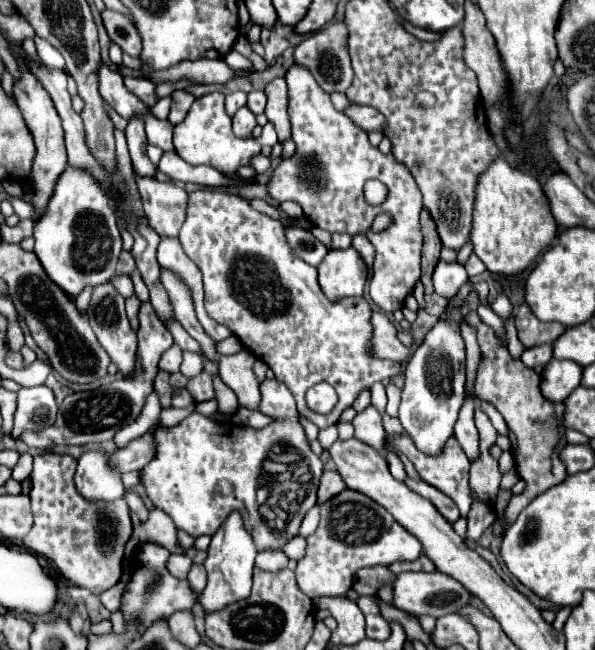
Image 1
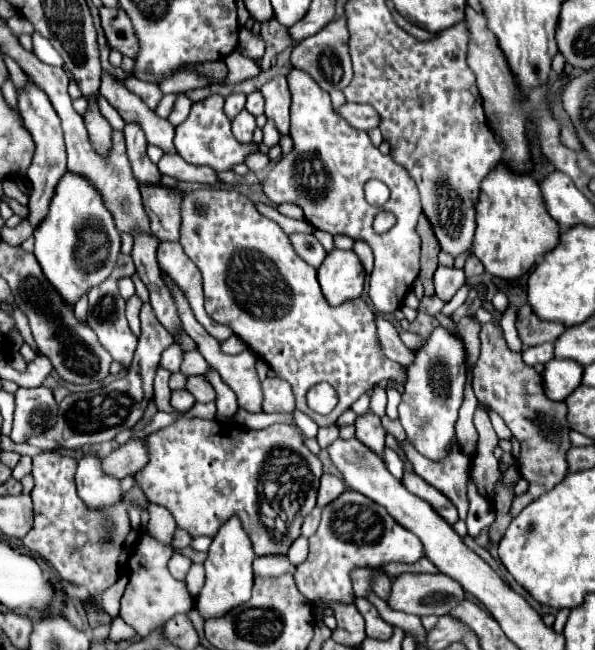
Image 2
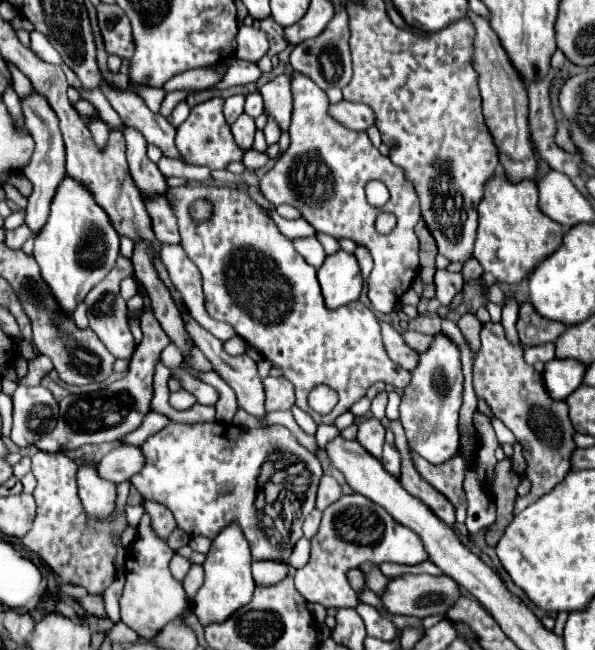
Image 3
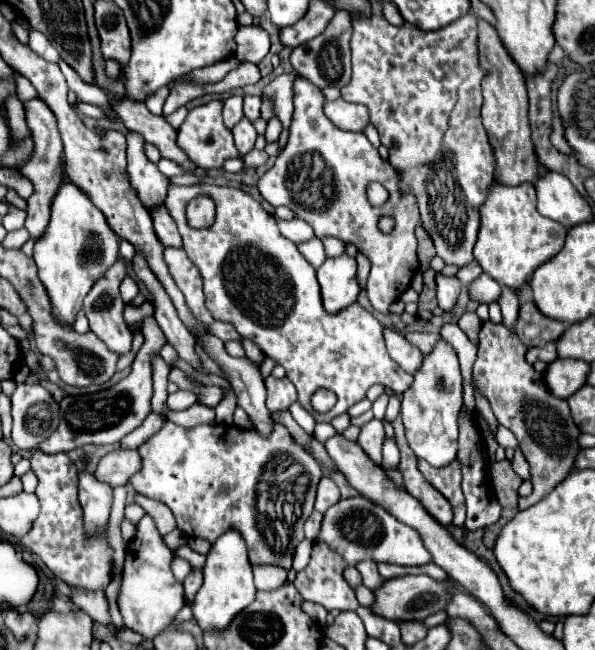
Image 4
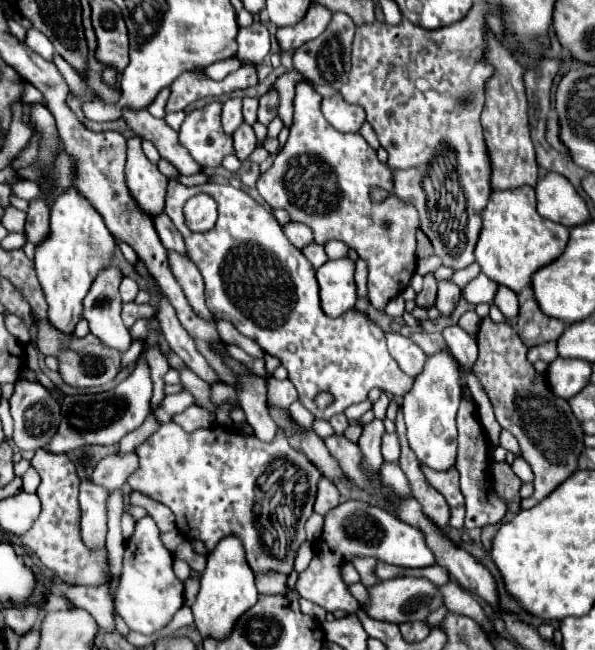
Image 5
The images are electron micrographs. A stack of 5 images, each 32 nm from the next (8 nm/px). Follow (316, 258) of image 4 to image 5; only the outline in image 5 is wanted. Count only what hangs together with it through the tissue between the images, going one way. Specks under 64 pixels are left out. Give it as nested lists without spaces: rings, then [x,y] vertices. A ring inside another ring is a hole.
[[[312,242],[310,246],[306,246],[306,248],[302,250],[302,254],[312,262],[312,266],[314,266],[314,268],[320,268],[322,264],[326,264],[326,262],[328,262],[328,256],[326,256],[324,248],[322,248],[320,244],[316,244],[316,242]]]

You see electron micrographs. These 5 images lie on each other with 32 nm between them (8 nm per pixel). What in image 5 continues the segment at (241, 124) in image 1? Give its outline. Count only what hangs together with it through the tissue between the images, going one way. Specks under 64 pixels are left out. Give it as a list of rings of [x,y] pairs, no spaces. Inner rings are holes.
[[[242,124],[242,126],[234,132],[232,140],[234,140],[236,158],[244,164],[244,162],[248,160],[248,156],[252,154],[252,150],[256,148],[256,138],[254,138],[254,130],[252,130],[252,126]]]

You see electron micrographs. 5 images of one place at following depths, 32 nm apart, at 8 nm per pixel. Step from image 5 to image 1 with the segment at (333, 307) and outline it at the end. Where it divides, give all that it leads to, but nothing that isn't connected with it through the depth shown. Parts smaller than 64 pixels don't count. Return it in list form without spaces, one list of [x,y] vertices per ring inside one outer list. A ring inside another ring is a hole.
[[[354,248],[330,250],[318,266],[318,282],[328,300],[362,296],[368,268]]]

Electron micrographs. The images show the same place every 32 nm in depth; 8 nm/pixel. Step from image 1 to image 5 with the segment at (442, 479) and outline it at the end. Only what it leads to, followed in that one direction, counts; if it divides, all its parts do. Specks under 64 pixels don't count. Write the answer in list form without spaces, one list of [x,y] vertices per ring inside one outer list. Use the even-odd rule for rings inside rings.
[[[422,466],[422,472],[428,478],[428,482],[446,498],[446,502],[450,506],[450,522],[448,524],[452,528],[462,530],[464,528],[464,496],[458,486],[458,478],[460,478],[458,470],[450,468],[446,472],[436,472],[436,470]]]

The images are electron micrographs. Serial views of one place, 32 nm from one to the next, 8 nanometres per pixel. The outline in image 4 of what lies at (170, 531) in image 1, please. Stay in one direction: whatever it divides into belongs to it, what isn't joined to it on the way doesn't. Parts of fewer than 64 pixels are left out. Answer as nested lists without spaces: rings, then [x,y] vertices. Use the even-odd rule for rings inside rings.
[[[140,494],[134,496],[134,502],[136,502],[138,506],[142,506],[142,508],[154,518],[156,528],[158,528],[160,534],[168,534],[170,530],[176,528],[174,516],[172,516],[172,512],[170,512],[168,506],[160,504],[160,502],[156,502],[156,500],[148,500],[146,496],[140,496]]]

